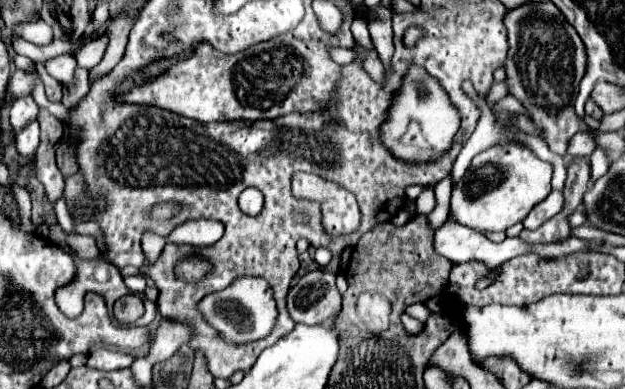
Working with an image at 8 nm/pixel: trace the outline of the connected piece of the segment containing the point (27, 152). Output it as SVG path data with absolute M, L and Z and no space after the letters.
M33 121L33 125L29 125L29 129L23 129L17 135L17 153L25 159L35 159L37 147L39 147L39 123Z

